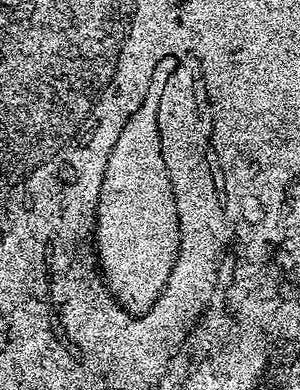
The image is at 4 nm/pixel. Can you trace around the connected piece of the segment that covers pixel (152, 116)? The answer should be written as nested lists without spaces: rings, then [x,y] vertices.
[[[170,61],[159,62],[149,83],[149,93],[145,101],[131,114],[123,126],[109,161],[103,165],[101,194],[97,203],[97,227],[95,229],[95,252],[103,269],[109,291],[117,298],[117,303],[130,314],[147,311],[163,294],[171,278],[171,270],[181,249],[181,214],[177,209],[177,190],[169,162],[165,158],[165,142],[161,132],[161,99],[169,84]]]

